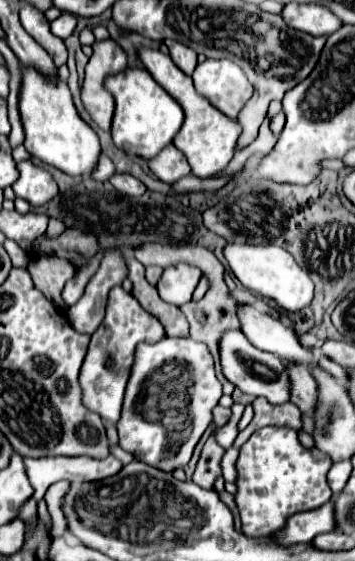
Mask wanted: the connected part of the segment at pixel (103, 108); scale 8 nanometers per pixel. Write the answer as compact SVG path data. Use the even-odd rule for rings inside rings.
M105 39L93 43L93 55L85 69L81 99L93 121L105 131L111 129L111 119L115 113L115 101L113 95L105 89L105 79L125 69L127 53L121 45L117 45L117 41Z

